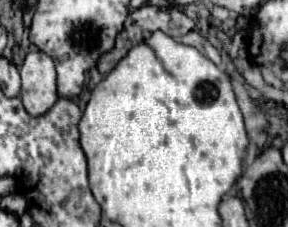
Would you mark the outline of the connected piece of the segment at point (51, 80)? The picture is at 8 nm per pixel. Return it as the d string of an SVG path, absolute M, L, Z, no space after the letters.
M30 52L20 68L22 90L20 98L32 116L48 112L58 100L56 94L56 68L54 60L44 52Z

